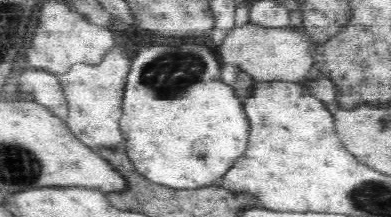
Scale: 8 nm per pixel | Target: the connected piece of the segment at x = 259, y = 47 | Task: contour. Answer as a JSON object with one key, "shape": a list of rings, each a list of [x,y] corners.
{"shape":[[[248,22],[241,27],[233,27],[216,49],[223,63],[238,66],[257,82],[303,82],[314,65],[313,40],[302,29],[290,26],[269,28]]]}

